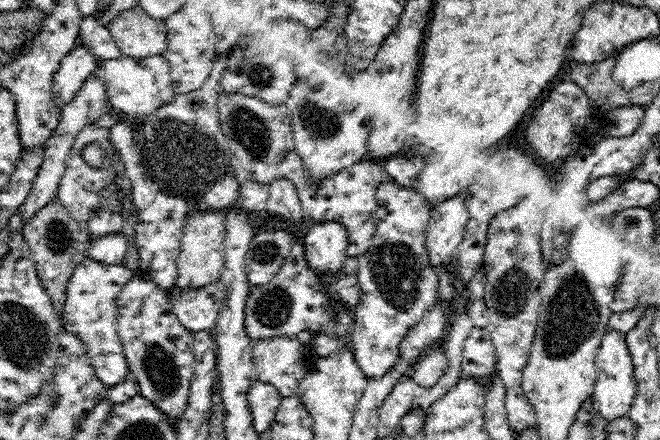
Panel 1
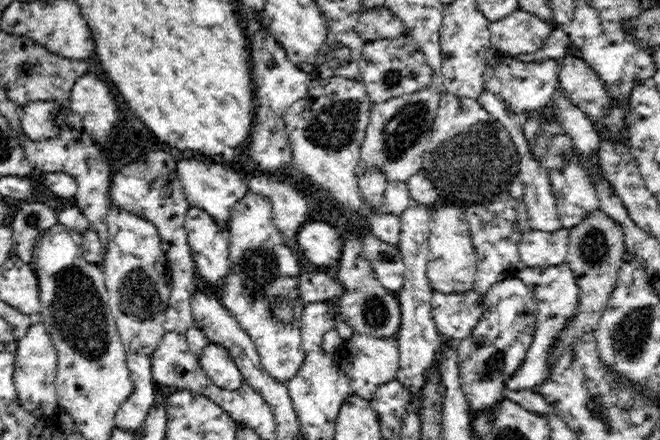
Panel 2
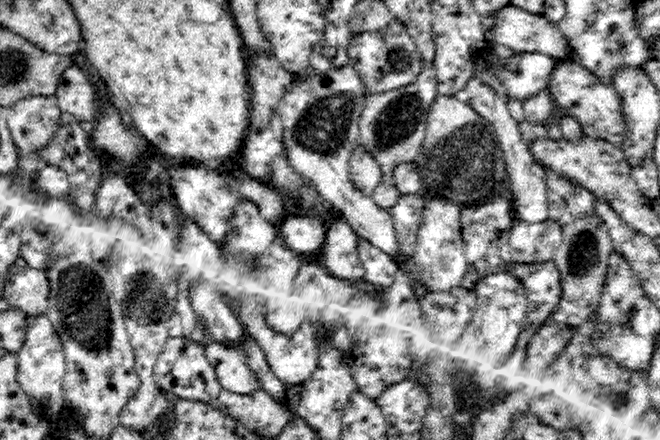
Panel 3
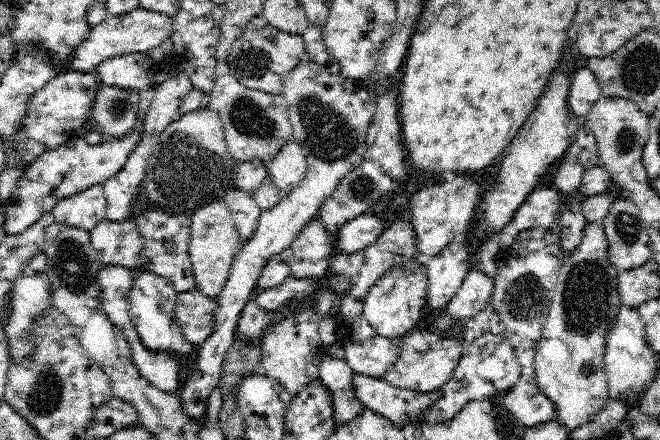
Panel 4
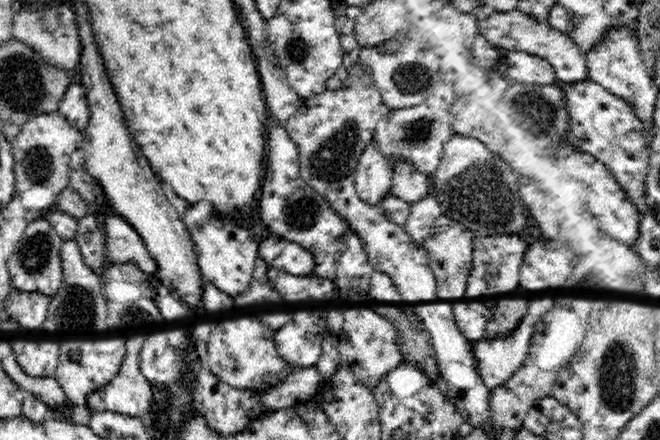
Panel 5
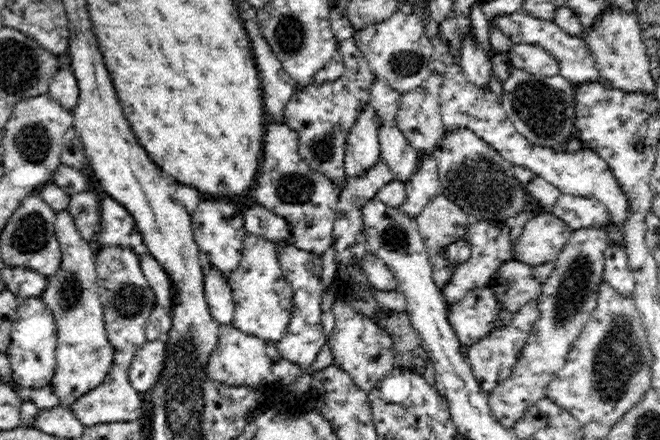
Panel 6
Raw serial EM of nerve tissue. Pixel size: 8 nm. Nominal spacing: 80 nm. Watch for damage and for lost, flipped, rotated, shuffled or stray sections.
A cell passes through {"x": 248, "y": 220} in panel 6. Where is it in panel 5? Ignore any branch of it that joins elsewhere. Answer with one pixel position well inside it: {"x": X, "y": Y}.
{"x": 283, "y": 255}

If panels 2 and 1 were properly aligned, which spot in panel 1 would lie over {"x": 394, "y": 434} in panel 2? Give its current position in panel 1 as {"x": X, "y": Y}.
{"x": 259, "y": 430}

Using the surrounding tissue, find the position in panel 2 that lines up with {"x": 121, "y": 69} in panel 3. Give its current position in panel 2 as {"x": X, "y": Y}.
{"x": 129, "y": 72}

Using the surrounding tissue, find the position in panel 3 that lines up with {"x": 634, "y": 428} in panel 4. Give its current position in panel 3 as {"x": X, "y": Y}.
{"x": 33, "y": 431}

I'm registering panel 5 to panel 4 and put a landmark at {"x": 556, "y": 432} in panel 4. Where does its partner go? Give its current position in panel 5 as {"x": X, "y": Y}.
{"x": 108, "y": 423}

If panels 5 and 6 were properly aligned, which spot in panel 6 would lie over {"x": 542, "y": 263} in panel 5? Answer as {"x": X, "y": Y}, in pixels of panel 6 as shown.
{"x": 537, "y": 238}

